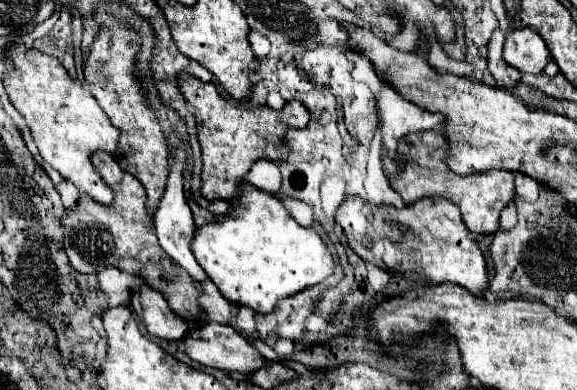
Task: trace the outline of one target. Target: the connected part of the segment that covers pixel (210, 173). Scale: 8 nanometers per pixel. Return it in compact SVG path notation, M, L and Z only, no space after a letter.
M180 73L178 83L184 91L188 107L194 109L198 121L198 137L204 161L200 191L208 201L232 199L240 191L246 173L258 159L284 161L288 157L288 147L284 145L282 137L286 131L302 129L310 121L310 113L300 101L288 101L282 111L274 111L270 107L260 107L254 111L232 105L216 91L214 83L202 83L190 73Z

